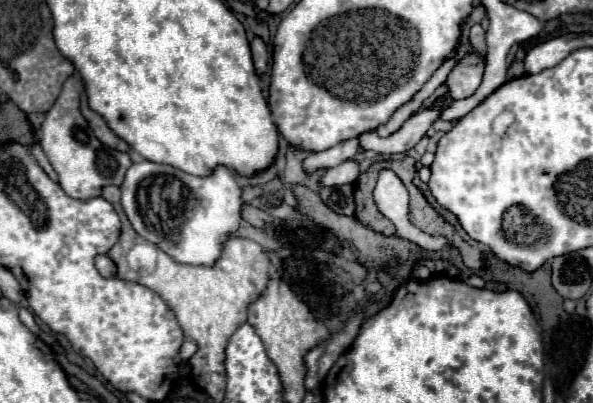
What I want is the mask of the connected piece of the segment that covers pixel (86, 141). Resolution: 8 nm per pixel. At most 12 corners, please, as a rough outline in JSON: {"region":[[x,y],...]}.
{"region":[[76,76],[38,142],[72,198],[122,184],[132,160],[94,138]]}

